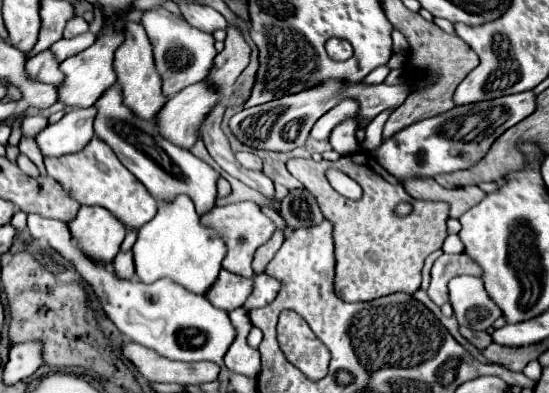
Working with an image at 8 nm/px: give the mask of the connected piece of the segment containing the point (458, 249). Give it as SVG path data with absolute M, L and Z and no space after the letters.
M448 235L444 245L442 245L442 251L444 253L462 253L464 247L462 247L462 241L458 235Z

